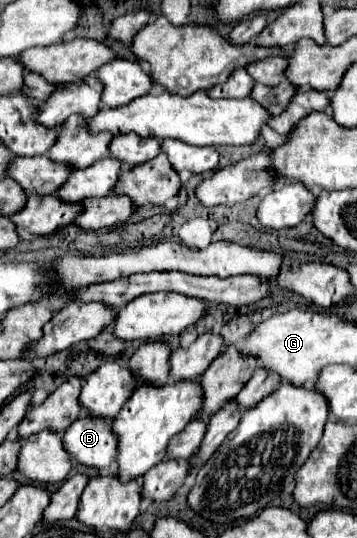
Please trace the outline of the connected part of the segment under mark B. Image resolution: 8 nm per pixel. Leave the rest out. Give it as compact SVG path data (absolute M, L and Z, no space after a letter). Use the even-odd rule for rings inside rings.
M78 417L64 433L64 445L76 463L106 469L116 461L118 439L104 417Z

